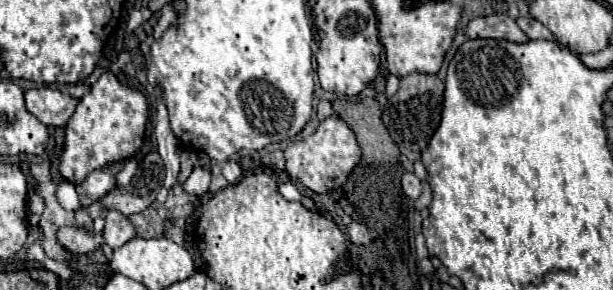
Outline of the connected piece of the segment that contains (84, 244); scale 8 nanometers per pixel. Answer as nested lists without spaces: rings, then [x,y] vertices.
[[[59,228],[57,230],[57,242],[73,254],[91,254],[101,248],[103,236],[101,234],[89,234],[85,230],[75,228]]]

